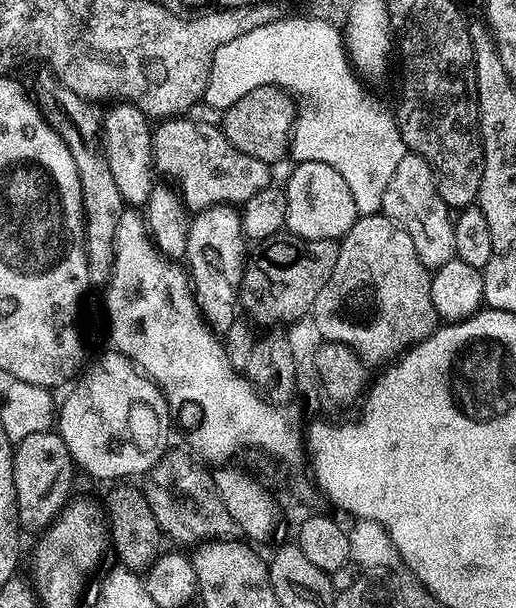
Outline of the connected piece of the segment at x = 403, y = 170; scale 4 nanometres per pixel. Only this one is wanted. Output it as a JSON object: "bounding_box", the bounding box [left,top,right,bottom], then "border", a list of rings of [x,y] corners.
{"bounding_box":[382,151,454,271],"border":[[[405,151],[398,163],[394,175],[390,175],[390,183],[386,183],[386,191],[382,195],[382,213],[388,217],[414,243],[414,251],[418,251],[418,259],[430,271],[443,267],[454,260],[454,213],[448,204],[438,195],[438,187],[434,175],[430,171],[430,163],[417,153]]]}

